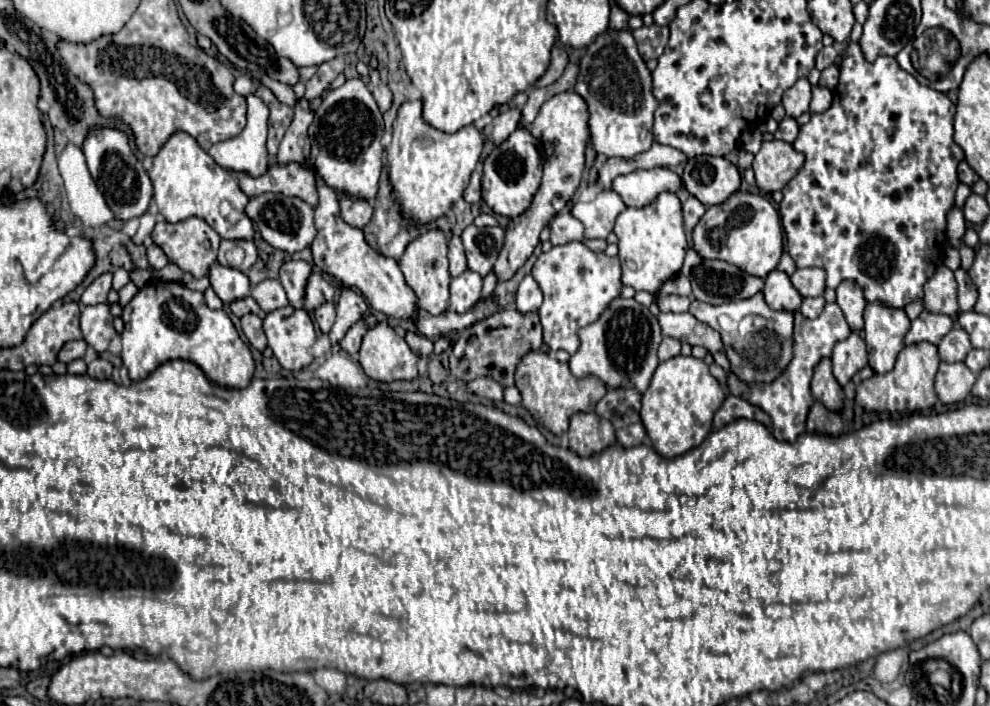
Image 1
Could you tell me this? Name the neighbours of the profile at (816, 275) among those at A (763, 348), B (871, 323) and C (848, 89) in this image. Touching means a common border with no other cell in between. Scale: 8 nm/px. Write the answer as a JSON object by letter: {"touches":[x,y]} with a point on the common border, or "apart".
{"A":"apart","B":"apart","C":{"touches":[819,267]}}

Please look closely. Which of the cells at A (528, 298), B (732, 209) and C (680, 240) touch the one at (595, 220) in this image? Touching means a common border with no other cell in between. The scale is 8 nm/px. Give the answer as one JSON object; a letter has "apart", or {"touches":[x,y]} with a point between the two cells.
{"A":"apart","B":"apart","C":{"touches":[617,218]}}

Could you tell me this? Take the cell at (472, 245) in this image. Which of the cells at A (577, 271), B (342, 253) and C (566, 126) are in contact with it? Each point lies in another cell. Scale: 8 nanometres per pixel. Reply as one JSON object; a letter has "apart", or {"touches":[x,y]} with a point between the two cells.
{"A":"apart","B":"apart","C":{"touches":[499,250]}}

